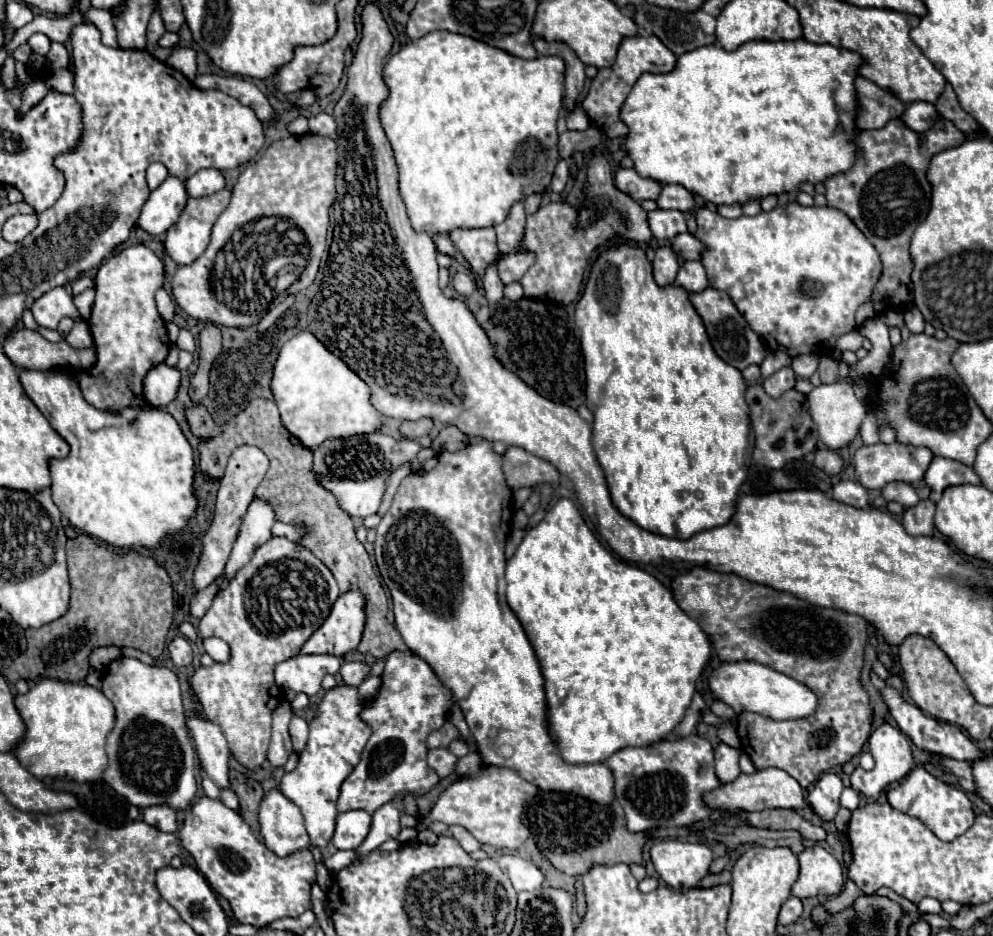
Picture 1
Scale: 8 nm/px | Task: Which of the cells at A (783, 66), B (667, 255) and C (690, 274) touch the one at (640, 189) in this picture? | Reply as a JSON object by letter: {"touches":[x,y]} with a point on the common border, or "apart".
{"A":{"touches":[647,177]},"B":"apart","C":"apart"}

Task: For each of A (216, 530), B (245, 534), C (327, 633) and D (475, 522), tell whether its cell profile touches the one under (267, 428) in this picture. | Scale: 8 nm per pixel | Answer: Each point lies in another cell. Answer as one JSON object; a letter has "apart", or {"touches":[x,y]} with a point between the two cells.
{"A":{"touches":[261,451]},"B":{"touches":[271,504]},"C":{"touches":[365,610]},"D":{"touches":[380,577]}}

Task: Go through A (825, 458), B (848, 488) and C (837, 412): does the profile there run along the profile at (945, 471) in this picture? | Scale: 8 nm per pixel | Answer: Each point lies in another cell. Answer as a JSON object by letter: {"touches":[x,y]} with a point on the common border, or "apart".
{"A":"apart","B":"apart","C":"apart"}

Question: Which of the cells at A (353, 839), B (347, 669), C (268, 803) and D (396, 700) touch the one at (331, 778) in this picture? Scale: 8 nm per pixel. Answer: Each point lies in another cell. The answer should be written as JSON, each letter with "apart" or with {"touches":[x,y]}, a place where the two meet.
{"A":{"touches":[334,829]},"B":{"touches":[350,685]},"C":{"touches":[299,811]},"D":{"touches":[359,756]}}

